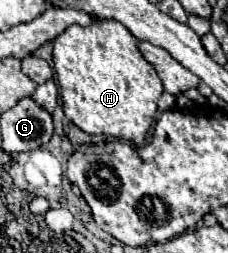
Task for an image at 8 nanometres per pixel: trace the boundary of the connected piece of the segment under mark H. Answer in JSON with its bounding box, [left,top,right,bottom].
[53,19,163,145]

